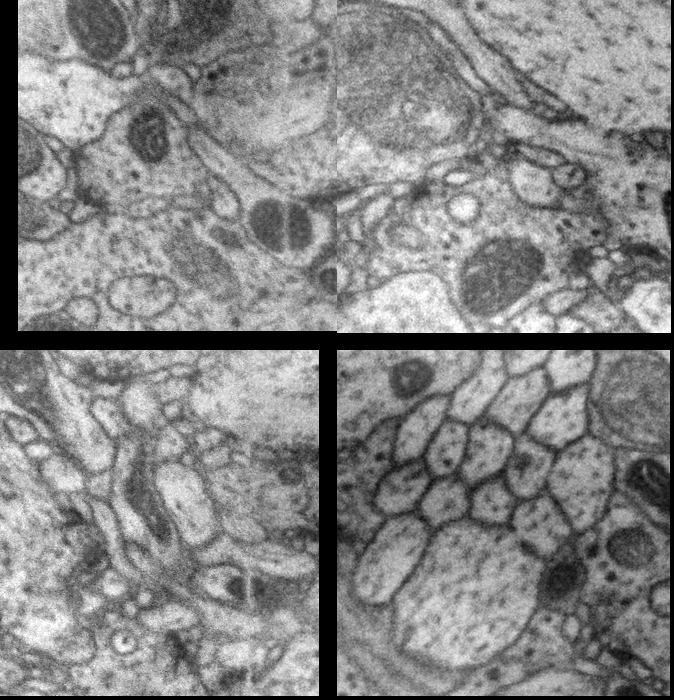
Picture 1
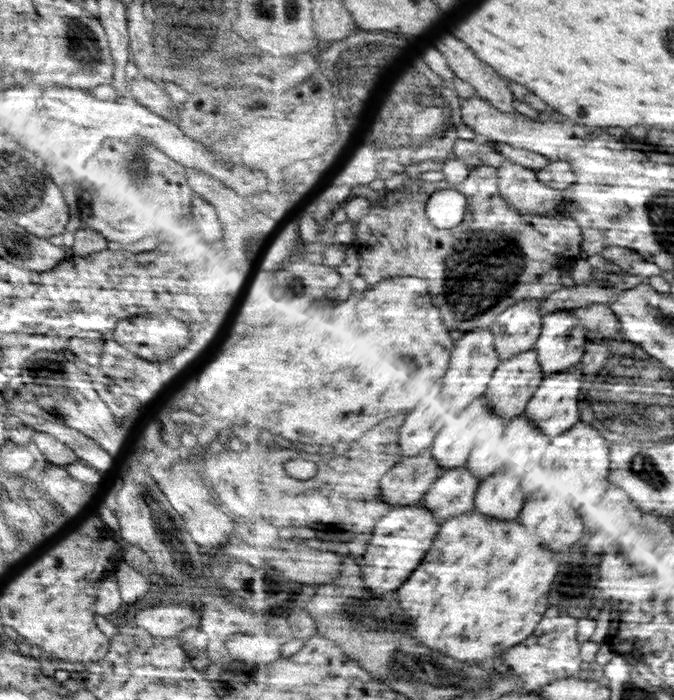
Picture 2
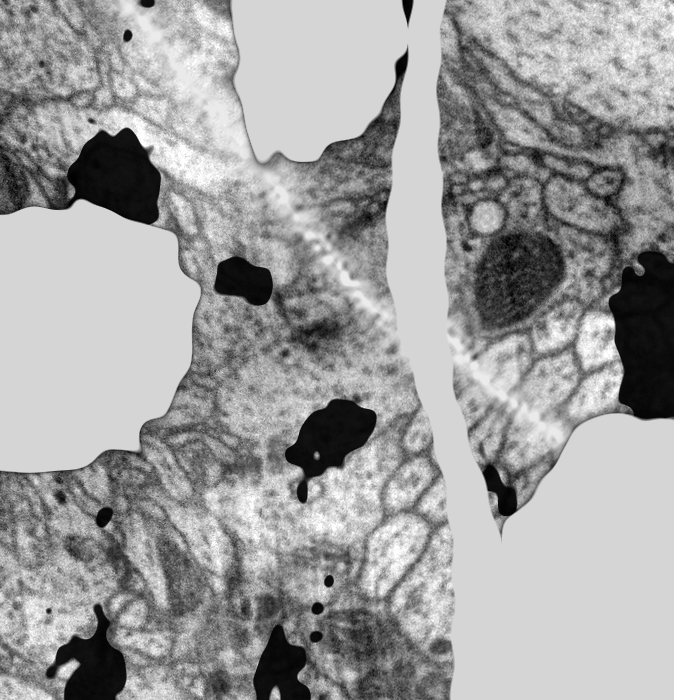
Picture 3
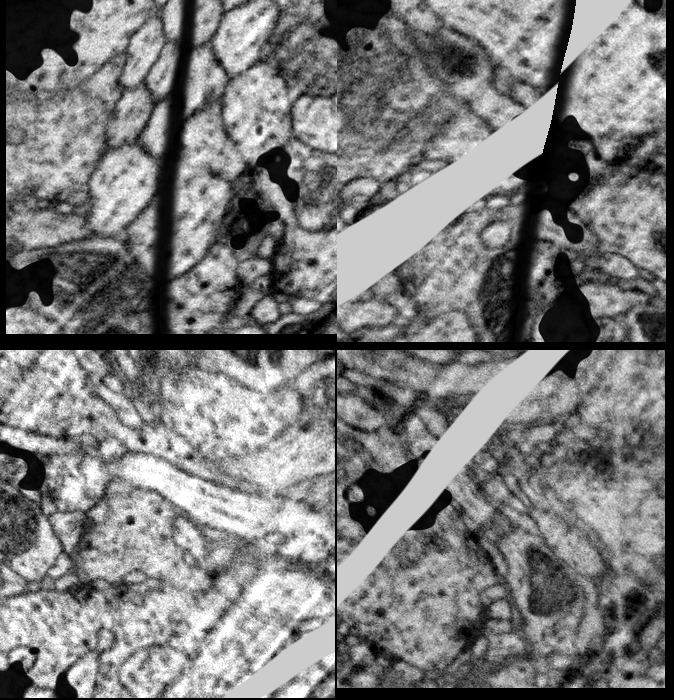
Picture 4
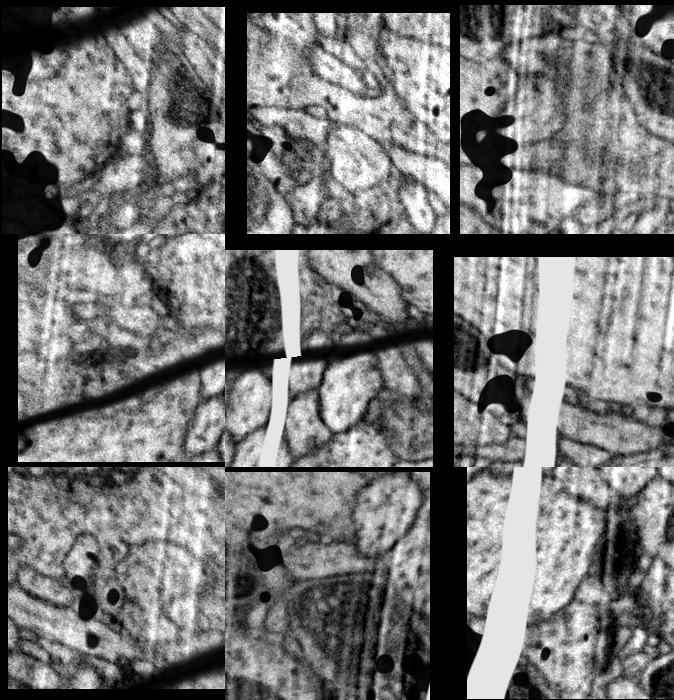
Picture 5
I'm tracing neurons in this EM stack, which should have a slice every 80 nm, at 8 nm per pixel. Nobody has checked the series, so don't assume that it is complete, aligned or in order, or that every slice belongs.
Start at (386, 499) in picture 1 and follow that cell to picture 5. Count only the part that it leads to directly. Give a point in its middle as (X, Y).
(213, 418)

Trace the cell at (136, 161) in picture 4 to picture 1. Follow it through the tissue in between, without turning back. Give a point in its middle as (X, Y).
(386, 565)

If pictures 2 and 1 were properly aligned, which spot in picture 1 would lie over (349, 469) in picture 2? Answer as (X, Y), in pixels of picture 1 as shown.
(352, 473)

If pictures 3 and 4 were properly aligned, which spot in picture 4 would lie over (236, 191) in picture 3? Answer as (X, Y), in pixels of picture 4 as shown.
(258, 530)

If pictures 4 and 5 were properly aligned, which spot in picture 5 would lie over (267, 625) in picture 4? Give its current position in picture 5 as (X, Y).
(46, 295)

